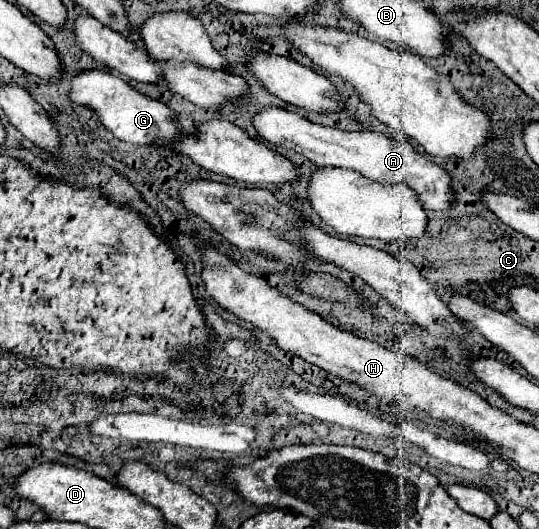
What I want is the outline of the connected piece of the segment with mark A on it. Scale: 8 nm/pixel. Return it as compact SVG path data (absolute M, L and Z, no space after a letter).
M277 105L265 107L253 117L253 129L257 135L265 141L269 141L275 147L293 149L301 155L305 155L309 161L313 161L317 167L341 167L361 173L363 177L383 183L383 185L399 185L407 183L419 197L421 205L427 211L449 211L453 203L453 191L451 191L451 177L445 169L437 167L429 159L425 159L421 153L413 149L409 141L389 139L381 133L349 133L341 129L323 127L317 123L311 123L309 119L301 117L297 111L289 111Z

